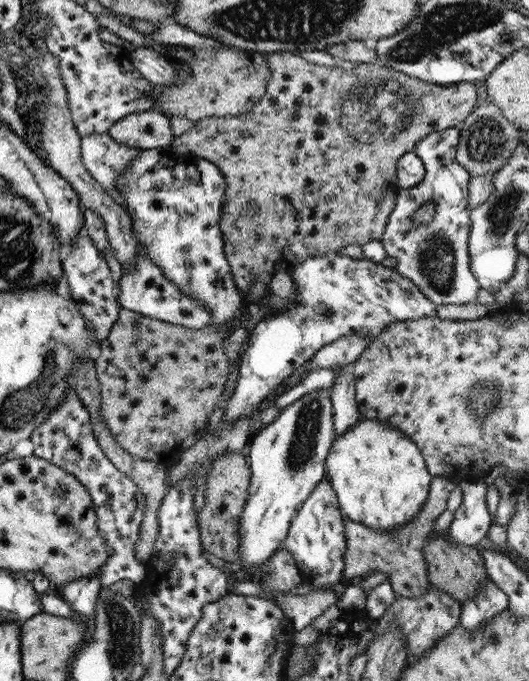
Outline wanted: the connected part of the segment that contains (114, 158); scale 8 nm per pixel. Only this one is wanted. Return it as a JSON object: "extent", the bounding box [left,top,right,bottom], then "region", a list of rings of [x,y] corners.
{"extent":[80,132,139,198],"region":[[[106,132],[80,136],[81,165],[95,182],[115,198],[119,196],[115,190],[115,179],[137,157],[137,153],[139,153],[139,148],[123,146],[115,142]]]}

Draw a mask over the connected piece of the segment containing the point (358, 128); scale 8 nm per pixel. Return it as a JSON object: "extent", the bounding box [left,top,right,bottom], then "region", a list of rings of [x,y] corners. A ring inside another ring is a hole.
{"extent":[168,51,477,298],"region":[[[287,51],[273,52],[266,55],[267,67],[269,67],[269,82],[265,86],[263,96],[247,112],[237,116],[209,116],[201,120],[193,121],[193,126],[174,137],[169,144],[168,151],[172,154],[188,153],[199,158],[212,162],[221,172],[225,180],[225,193],[221,197],[221,217],[219,217],[219,230],[221,230],[221,240],[223,240],[223,254],[231,269],[235,289],[239,291],[241,297],[246,298],[247,287],[251,287],[253,279],[257,280],[257,275],[276,274],[278,271],[289,271],[295,265],[301,263],[305,257],[321,255],[327,251],[337,251],[347,245],[361,246],[369,241],[380,240],[383,229],[387,222],[389,213],[393,210],[395,193],[398,191],[395,180],[397,159],[414,149],[418,140],[426,137],[429,133],[445,130],[459,126],[474,110],[477,94],[472,82],[458,82],[448,85],[433,85],[425,81],[417,80],[417,84],[409,84],[405,88],[405,74],[399,74],[397,70],[391,70],[387,66],[372,63],[357,63],[347,71],[337,68],[329,68],[311,64],[309,61]],[[351,140],[357,140],[359,146],[371,146],[371,148],[361,148],[351,154]],[[373,156],[379,157],[379,165],[367,165],[367,160],[373,160]]]}

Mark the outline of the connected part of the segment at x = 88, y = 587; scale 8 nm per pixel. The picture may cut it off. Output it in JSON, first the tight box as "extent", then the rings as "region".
{"extent":[61,577,102,625],"region":[[[95,577],[77,578],[67,582],[61,588],[61,598],[67,602],[78,618],[83,618],[87,625],[91,625],[95,616],[95,600],[97,600],[99,588],[102,587],[99,579]]]}

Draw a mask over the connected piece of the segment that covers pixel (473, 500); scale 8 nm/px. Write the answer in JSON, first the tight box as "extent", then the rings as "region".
{"extent":[447,479,492,547],"region":[[[458,479],[462,492],[461,505],[454,511],[447,527],[447,540],[475,547],[484,542],[492,518],[485,507],[487,484],[471,479]]]}

